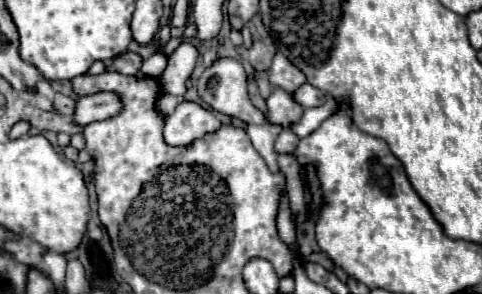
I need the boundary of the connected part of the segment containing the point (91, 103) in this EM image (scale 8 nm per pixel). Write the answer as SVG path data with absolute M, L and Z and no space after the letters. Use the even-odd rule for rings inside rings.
M101 93L101 95L89 95L77 99L75 113L73 113L73 123L85 127L93 121L109 119L121 111L121 101L113 93Z

